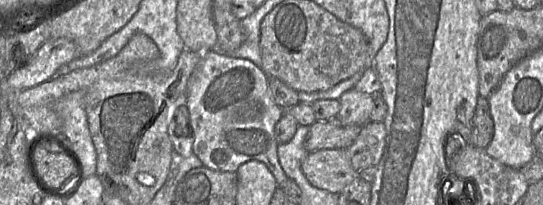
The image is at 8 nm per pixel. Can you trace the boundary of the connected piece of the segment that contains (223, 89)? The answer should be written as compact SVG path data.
M210 50L202 54L201 60L192 73L186 90L187 106L192 126L193 153L203 165L217 171L236 172L245 162L259 160L274 175L278 187L289 178L283 171L277 154L275 125L284 109L276 104L268 87L268 76L249 59L230 56L220 50Z

